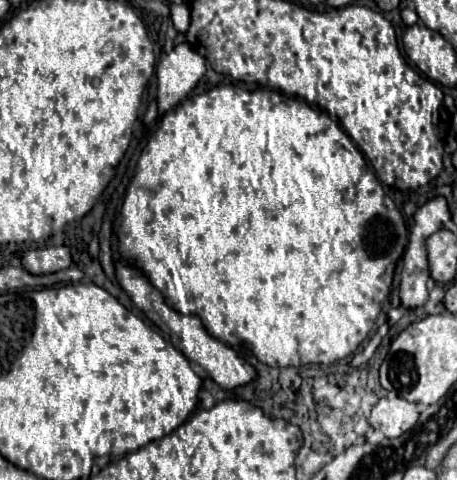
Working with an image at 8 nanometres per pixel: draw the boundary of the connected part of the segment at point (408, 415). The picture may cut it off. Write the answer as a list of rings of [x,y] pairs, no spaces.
[[[386,396],[380,398],[378,404],[372,408],[370,424],[376,430],[382,430],[388,438],[398,438],[418,422],[418,408],[416,404],[400,398],[400,396]]]

